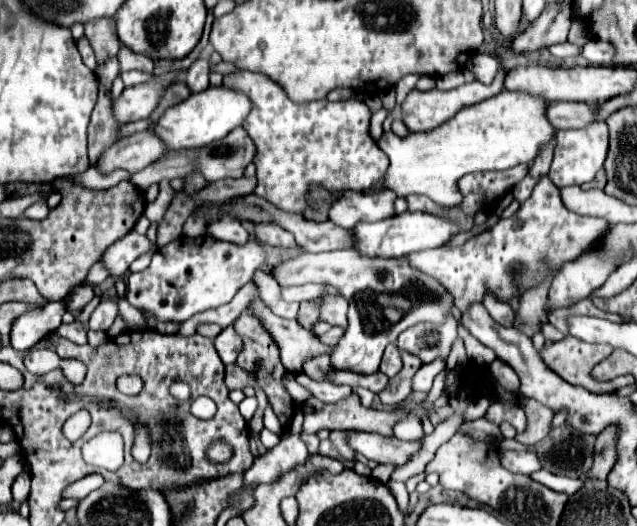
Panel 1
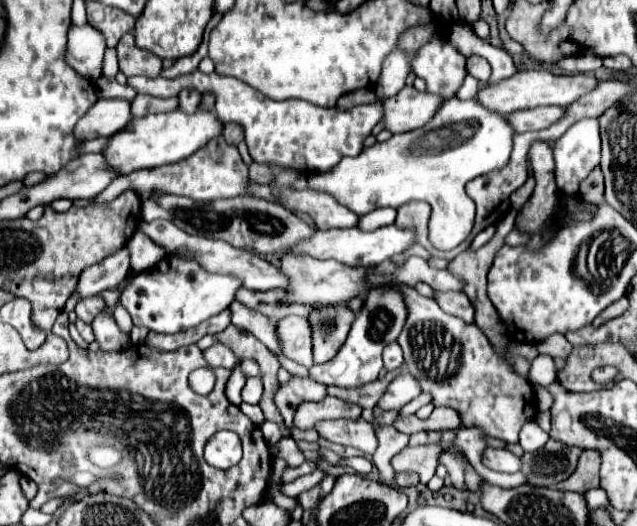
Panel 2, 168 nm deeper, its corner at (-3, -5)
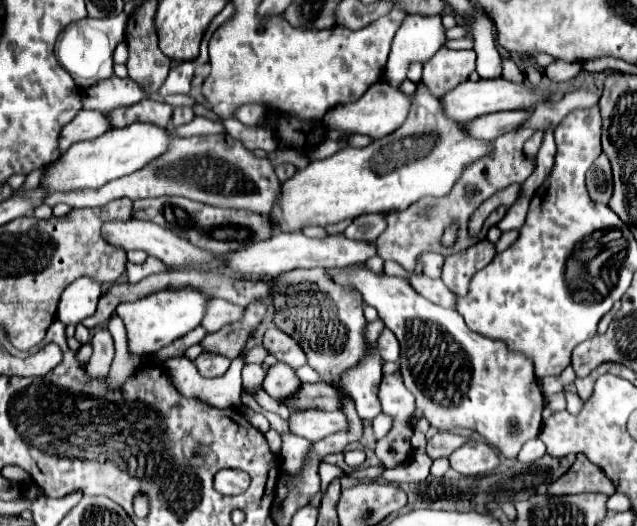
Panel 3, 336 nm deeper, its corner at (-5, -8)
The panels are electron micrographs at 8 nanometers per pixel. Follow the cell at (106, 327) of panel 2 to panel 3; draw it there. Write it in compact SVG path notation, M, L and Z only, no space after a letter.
M105 326L97 328L93 332L93 338L91 338L91 344L93 344L93 356L91 360L85 364L85 370L91 374L91 376L97 376L97 378L105 378L109 374L109 366L113 362L113 338L109 334L109 330Z

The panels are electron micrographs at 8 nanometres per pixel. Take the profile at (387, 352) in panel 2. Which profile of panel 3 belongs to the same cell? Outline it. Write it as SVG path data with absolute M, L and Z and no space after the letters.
M383 330L383 336L379 336L379 354L385 362L397 362L399 360L399 342L391 330Z

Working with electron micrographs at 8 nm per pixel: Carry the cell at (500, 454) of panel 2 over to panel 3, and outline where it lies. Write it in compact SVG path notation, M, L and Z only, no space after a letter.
M469 440L449 456L449 464L463 476L485 476L501 464L499 454L483 440Z

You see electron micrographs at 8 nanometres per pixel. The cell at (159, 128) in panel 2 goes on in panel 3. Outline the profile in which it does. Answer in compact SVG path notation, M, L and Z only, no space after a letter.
M135 122L125 128L111 128L107 134L91 140L73 144L61 158L45 168L45 176L41 186L49 192L67 192L67 190L83 190L83 188L101 188L103 184L129 176L141 168L145 168L151 160L163 156L169 150L173 134L167 128Z

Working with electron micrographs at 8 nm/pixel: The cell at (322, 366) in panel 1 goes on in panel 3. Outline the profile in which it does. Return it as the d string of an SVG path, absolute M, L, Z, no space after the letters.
M271 326L265 332L263 346L271 352L271 356L275 356L279 362L289 364L291 368L301 368L307 364L307 356L299 346L299 342L291 338L287 332L279 330L277 326Z

